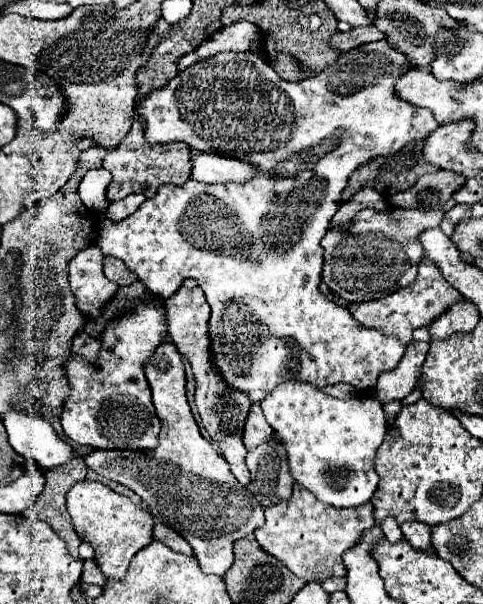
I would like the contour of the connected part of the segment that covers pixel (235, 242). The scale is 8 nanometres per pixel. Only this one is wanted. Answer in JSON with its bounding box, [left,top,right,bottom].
[98,41,436,403]

